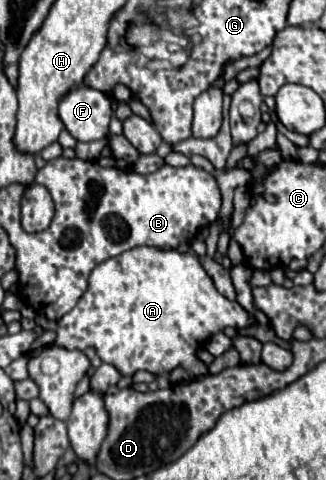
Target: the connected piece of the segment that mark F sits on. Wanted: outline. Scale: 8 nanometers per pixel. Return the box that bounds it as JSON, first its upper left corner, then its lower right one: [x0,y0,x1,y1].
[58,87,112,141]

